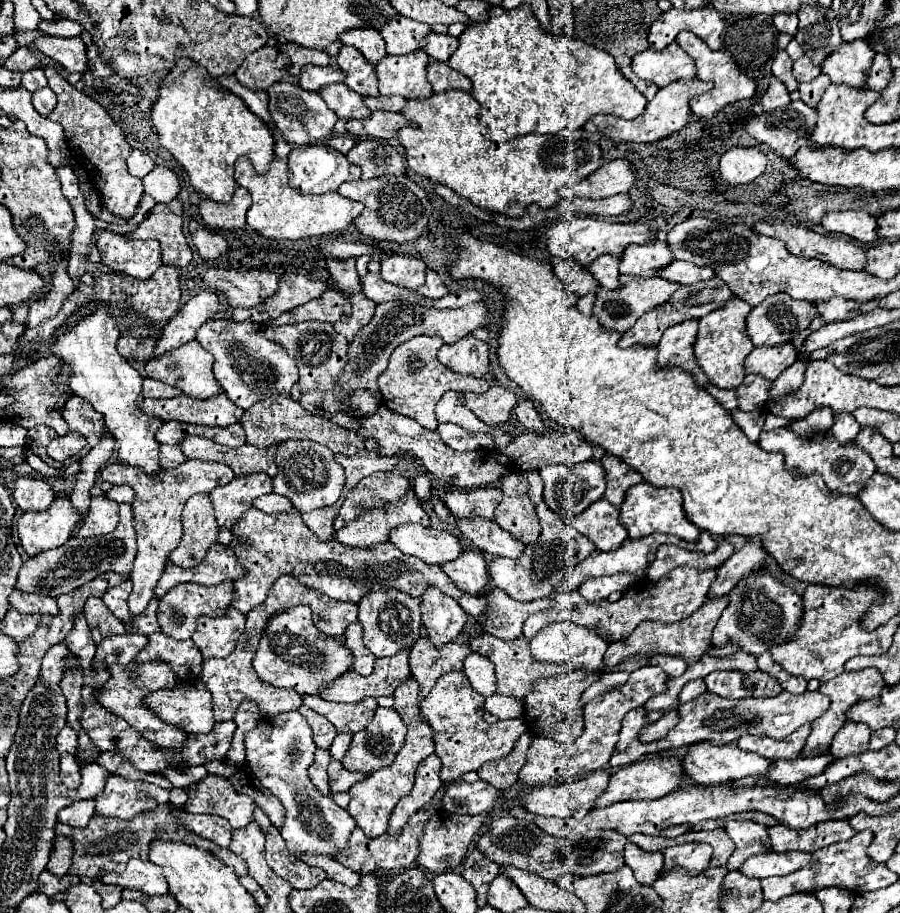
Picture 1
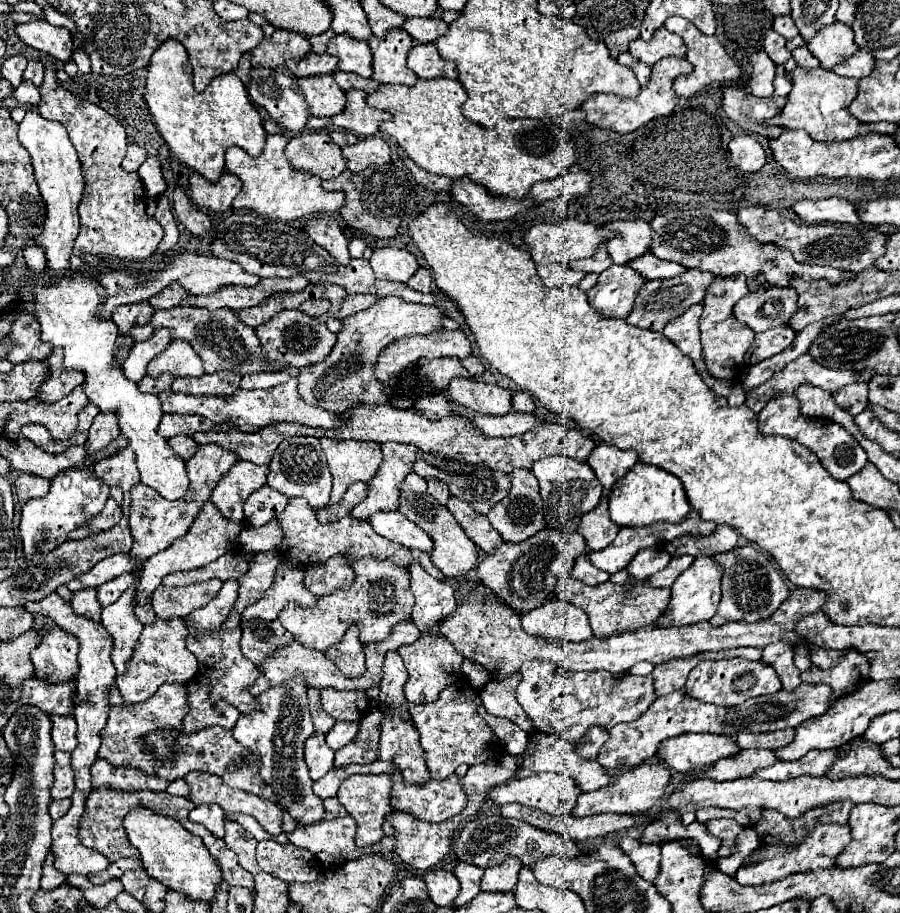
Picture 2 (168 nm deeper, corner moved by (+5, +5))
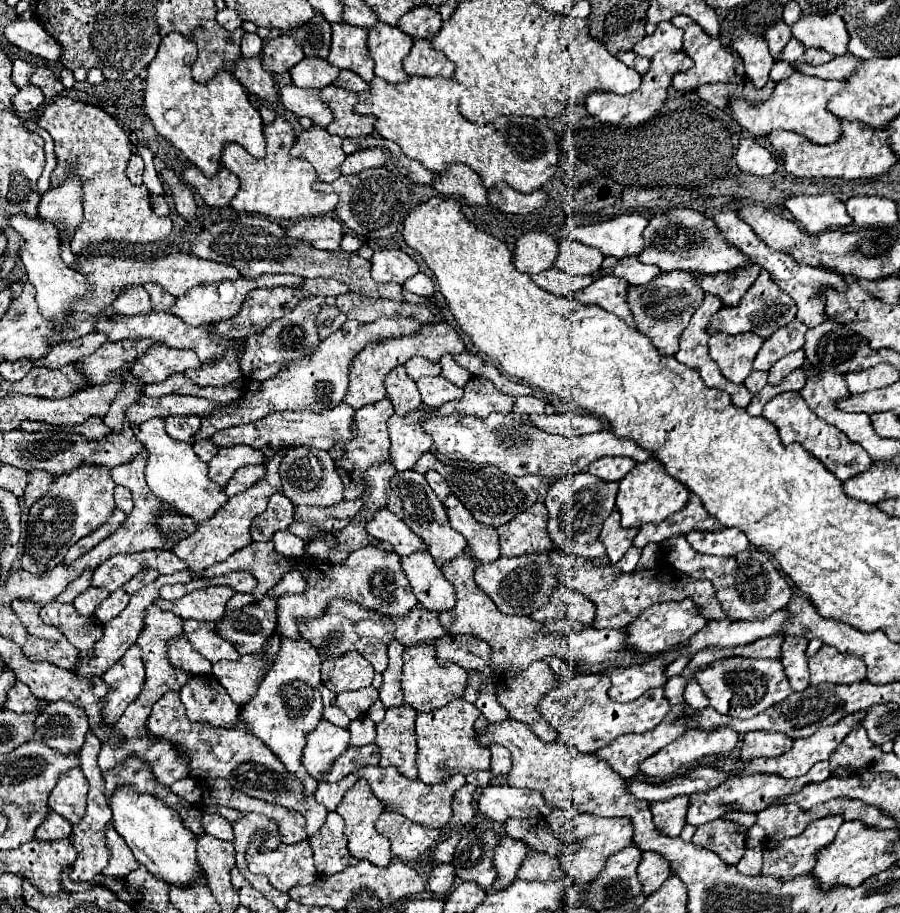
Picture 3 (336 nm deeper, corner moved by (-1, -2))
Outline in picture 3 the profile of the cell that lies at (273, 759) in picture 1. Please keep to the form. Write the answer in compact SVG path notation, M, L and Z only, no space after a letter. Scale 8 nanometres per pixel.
M281 643L275 665L261 681L257 695L241 707L241 723L247 733L261 739L285 765L285 769L303 783L305 797L311 797L319 785L311 775L307 775L301 763L301 753L305 747L305 735L319 725L323 713L319 693L321 661L323 659L309 643Z

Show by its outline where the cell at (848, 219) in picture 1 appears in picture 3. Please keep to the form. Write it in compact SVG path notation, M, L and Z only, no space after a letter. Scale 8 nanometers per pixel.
M831 193L817 197L791 197L785 201L785 207L807 233L821 233L829 227L847 227L853 223L845 203Z

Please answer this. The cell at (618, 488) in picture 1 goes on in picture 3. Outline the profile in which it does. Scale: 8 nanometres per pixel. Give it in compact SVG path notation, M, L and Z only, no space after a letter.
M603 457L591 463L589 473L597 475L603 481L621 481L635 465L637 461L631 457Z

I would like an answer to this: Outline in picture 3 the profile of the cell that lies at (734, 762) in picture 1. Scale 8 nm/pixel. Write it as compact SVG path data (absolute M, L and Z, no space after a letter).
M691 729L675 743L663 747L663 751L653 755L651 759L645 759L641 773L645 773L647 777L667 777L677 773L679 769L689 769L703 759L731 755L735 745L737 733L731 729Z

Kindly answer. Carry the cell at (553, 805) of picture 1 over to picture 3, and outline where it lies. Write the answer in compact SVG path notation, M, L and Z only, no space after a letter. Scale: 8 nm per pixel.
M509 785L483 787L477 807L483 815L499 823L505 823L509 817L543 817L553 809L539 791L515 789Z

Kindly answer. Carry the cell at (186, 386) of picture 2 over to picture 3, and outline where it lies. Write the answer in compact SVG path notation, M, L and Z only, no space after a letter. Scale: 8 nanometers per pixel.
M221 359L217 365L203 365L199 371L185 373L199 387L221 387L231 385L243 377L239 359Z

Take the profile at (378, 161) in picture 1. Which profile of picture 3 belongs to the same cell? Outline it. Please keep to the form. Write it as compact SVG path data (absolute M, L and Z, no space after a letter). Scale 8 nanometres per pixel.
M379 147L363 149L363 151L347 155L347 159L341 165L341 173L343 175L355 175L355 173L361 173L365 169L383 167L385 163L387 163L387 155L383 149L379 149Z

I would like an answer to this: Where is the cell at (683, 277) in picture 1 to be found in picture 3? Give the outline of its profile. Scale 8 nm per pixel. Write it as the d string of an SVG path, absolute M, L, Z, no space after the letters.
M627 257L627 259L621 259L611 271L603 271L603 275L613 275L613 273L617 277L627 279L631 285L643 285L659 277L661 269L655 265L645 265L635 257Z

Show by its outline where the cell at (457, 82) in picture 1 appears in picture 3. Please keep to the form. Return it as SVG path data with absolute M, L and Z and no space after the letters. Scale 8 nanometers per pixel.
M417 39L411 53L403 59L403 69L411 77L451 77L455 73L455 63L451 63L441 51L435 51L429 41Z

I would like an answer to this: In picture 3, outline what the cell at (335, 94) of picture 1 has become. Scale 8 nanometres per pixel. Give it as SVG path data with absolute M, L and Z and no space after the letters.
M281 87L281 103L297 117L309 117L317 127L327 127L333 121L333 111L321 101L321 89Z

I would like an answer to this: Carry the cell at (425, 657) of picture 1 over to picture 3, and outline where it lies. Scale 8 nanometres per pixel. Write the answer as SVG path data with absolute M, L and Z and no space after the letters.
M415 645L403 651L403 677L401 687L405 695L405 703L411 705L415 711L433 711L445 707L451 699L463 697L467 687L467 671L457 663L439 663L435 645Z

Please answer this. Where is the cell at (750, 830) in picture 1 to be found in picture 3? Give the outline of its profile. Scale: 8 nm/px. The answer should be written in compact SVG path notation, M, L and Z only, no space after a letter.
M715 819L711 823L697 827L691 841L695 845L707 847L709 851L717 853L725 863L737 865L739 859L743 857L743 849L745 849L745 831L743 831L743 827L739 827L731 821Z

